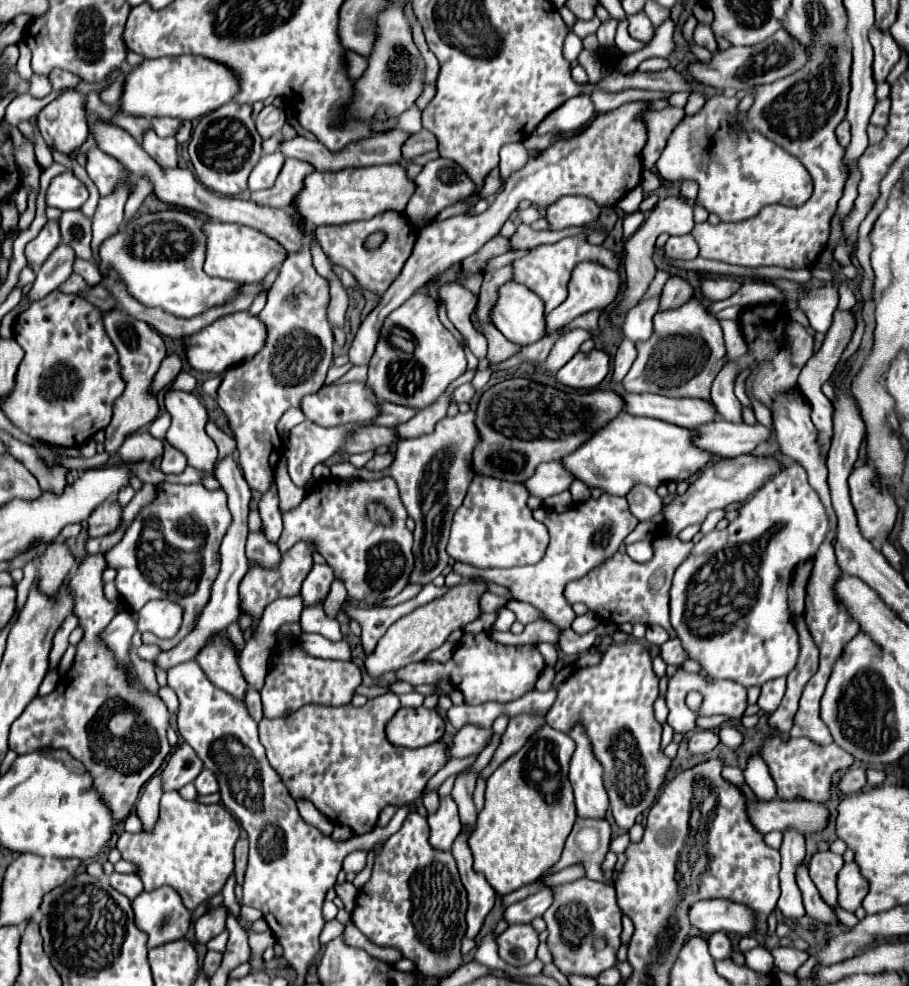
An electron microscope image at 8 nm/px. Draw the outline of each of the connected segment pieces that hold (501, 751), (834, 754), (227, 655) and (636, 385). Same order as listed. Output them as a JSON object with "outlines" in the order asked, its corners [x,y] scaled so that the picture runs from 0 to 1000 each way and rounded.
{"outlines":[[[[574,724],[574,726],[568,726],[559,732],[552,748],[550,748],[550,755],[541,767],[541,771],[537,773],[537,777],[528,783],[528,789],[537,791],[537,787],[565,763],[572,761],[572,757],[576,757],[579,748],[592,738],[592,734],[596,736],[598,734],[598,728],[587,728],[587,726],[581,726],[581,724]]],[[[843,746],[838,753],[836,767],[847,779],[847,787],[854,793],[854,803],[858,811],[884,809],[900,815],[906,815],[913,811],[915,787],[939,775],[939,769],[935,769],[935,765],[931,765],[931,761],[926,761],[924,757],[920,755],[902,757],[889,748],[860,751],[858,746]]],[[[249,647],[249,655],[235,655],[235,651],[224,655],[222,663],[218,663],[216,669],[222,675],[224,684],[231,688],[231,692],[249,700],[251,704],[257,704],[268,710],[271,690],[266,686],[266,680],[262,675],[262,665],[253,655],[251,647]]],[[[761,302],[755,310],[746,314],[735,314],[735,316],[724,316],[719,320],[719,339],[715,341],[715,347],[706,347],[702,353],[702,363],[689,383],[684,385],[684,391],[689,398],[719,398],[719,400],[730,400],[730,402],[755,402],[755,404],[770,404],[770,406],[781,406],[781,391],[788,379],[796,371],[799,363],[799,351],[794,343],[794,333],[792,327],[788,325],[785,318],[781,318],[766,302]]]]}

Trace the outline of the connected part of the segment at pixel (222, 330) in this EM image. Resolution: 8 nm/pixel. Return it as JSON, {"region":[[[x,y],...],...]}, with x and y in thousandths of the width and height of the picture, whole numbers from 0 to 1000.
{"region":[[[260,316],[240,323],[238,327],[233,327],[231,331],[222,333],[211,341],[202,341],[200,347],[202,347],[202,363],[213,375],[244,379],[253,371],[260,371],[262,367],[277,363],[288,353],[288,347],[293,347],[293,333],[282,320],[275,320],[273,316]]]}

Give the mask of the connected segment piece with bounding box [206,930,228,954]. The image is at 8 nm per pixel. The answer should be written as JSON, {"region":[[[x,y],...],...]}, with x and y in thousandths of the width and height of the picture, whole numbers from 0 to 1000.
{"region":[[[246,943],[242,949],[233,951],[227,959],[229,959],[229,963],[238,963],[238,966],[246,968],[246,963],[249,963],[249,955],[251,955],[251,943]]]}

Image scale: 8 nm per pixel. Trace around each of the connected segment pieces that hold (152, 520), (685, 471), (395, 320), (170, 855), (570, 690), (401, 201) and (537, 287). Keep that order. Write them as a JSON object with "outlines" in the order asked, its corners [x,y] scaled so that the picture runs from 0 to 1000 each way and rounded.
{"outlines":[[[[174,489],[172,505],[150,521],[150,525],[139,535],[136,546],[117,560],[119,574],[130,578],[128,596],[132,600],[132,606],[144,620],[152,621],[163,609],[189,609],[200,617],[200,635],[191,647],[178,649],[169,643],[156,643],[158,653],[172,653],[178,659],[191,657],[194,651],[198,651],[213,637],[218,619],[222,619],[227,606],[231,606],[231,594],[240,584],[240,554],[251,533],[253,517],[249,513],[246,497],[227,497],[222,491]]],[[[682,418],[673,428],[656,436],[629,460],[620,462],[616,471],[647,495],[660,495],[662,499],[686,503],[693,499],[697,489],[724,495],[737,487],[755,487],[766,477],[770,477],[781,467],[781,460],[761,452],[761,442],[763,438],[755,434],[733,430],[722,424],[704,424]]],[[[475,294],[475,298],[458,296],[440,312],[429,316],[418,333],[418,343],[416,343],[411,361],[407,363],[407,369],[405,369],[405,387],[407,387],[407,394],[411,396],[411,400],[416,400],[416,404],[420,404],[422,408],[433,408],[433,410],[464,416],[471,410],[475,410],[491,396],[491,391],[497,385],[502,385],[506,379],[513,377],[510,355],[506,353],[499,339],[495,335],[491,335],[486,331],[486,327],[482,325],[482,318],[480,318],[482,300],[477,296],[480,294]]],[[[183,803],[176,811],[176,830],[167,846],[134,844],[130,862],[136,872],[152,876],[158,903],[189,899],[207,923],[242,907],[257,882],[257,856],[264,836],[244,815],[218,815],[202,811],[196,803]]],[[[700,649],[673,653],[664,661],[660,673],[647,675],[647,677],[634,677],[625,686],[625,690],[620,690],[612,698],[612,702],[614,706],[601,724],[601,734],[620,744],[627,744],[629,736],[634,734],[642,738],[651,755],[651,763],[664,779],[664,799],[669,801],[669,807],[671,807],[671,822],[675,826],[675,832],[682,840],[695,840],[700,828],[713,822],[722,813],[739,775],[737,769],[726,759],[728,736],[719,728],[719,718],[717,718],[719,710],[724,708],[724,686],[717,680],[715,661]]],[[[422,166],[422,168],[403,168],[403,170],[381,170],[372,174],[350,174],[341,176],[334,185],[334,191],[323,203],[323,209],[332,213],[337,225],[352,227],[376,227],[392,223],[407,223],[420,215],[442,217],[451,199],[455,197],[458,187],[447,178],[442,166]]],[[[634,237],[634,239],[618,241],[612,247],[596,247],[596,249],[585,252],[581,260],[576,260],[563,268],[565,270],[565,282],[563,284],[581,290],[587,298],[592,298],[598,304],[600,319],[602,319],[623,304],[629,274],[636,266],[642,266],[642,264],[656,264],[658,268],[662,268],[671,274],[680,274],[680,270],[684,266],[673,254],[669,254],[664,249],[651,249],[645,245],[642,237]]]]}

